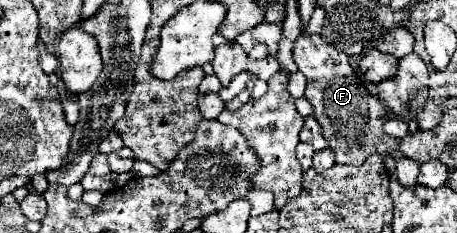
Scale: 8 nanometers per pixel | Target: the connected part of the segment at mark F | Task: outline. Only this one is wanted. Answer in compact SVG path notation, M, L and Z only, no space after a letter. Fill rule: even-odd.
M300 35L294 43L294 61L308 81L304 97L314 107L314 119L320 123L322 137L326 139L328 147L336 153L336 163L352 163L352 165L364 163L374 153L378 153L380 157L386 157L386 155L392 155L400 147L400 139L386 135L382 129L388 119L386 107L382 105L382 101L376 95L372 95L366 89L366 85L362 85L360 77L352 69L352 59L346 53L338 53L320 35Z

